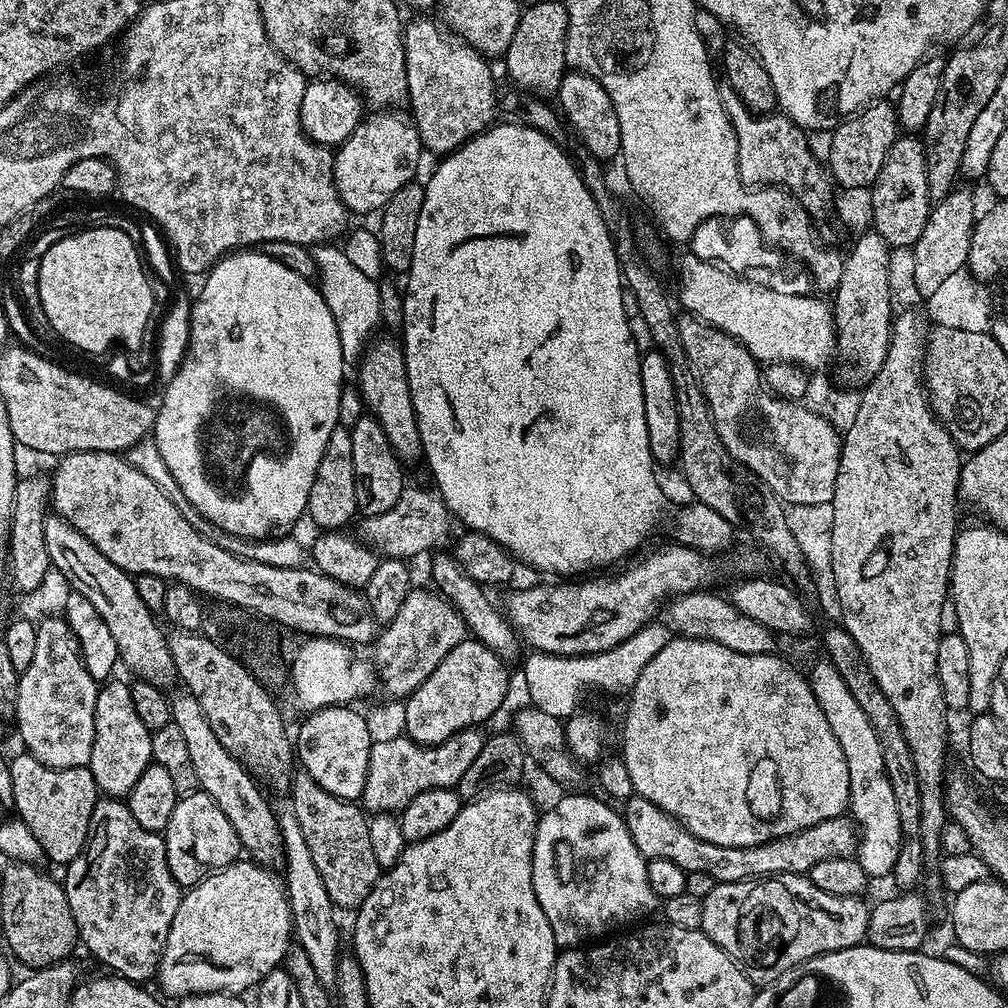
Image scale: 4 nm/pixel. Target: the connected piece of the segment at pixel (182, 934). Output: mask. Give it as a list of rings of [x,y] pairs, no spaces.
[[[240,858],[235,864],[216,869],[181,895],[155,974],[155,979],[160,980],[159,991],[165,997],[183,998],[196,996],[199,992],[244,994],[247,988],[255,989],[266,978],[266,974],[277,971],[283,965],[284,955],[293,943],[294,933],[285,881],[279,875],[276,877],[276,874],[263,864]]]

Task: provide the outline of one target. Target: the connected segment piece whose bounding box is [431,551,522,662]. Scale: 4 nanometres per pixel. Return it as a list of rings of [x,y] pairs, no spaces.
[[[437,551],[431,557],[432,560],[432,580],[435,591],[441,596],[452,601],[452,605],[460,611],[460,617],[468,626],[469,633],[475,639],[482,641],[490,650],[494,650],[494,654],[498,654],[498,658],[505,662],[519,661],[522,656],[522,641],[516,634],[516,629],[508,623],[505,613],[500,612],[492,605],[492,600],[487,596],[485,589],[478,582],[474,582],[474,578],[470,578],[470,574],[466,574],[466,570],[462,570],[462,566],[458,566],[455,555],[451,551]]]

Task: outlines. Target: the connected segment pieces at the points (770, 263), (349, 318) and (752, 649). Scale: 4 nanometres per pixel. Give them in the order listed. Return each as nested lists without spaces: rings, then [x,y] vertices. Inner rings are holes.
[[[748,216],[707,219],[695,228],[688,246],[691,255],[699,260],[718,263],[736,275],[750,275],[757,281],[767,281],[768,286],[778,293],[803,296],[811,291],[811,277],[799,267],[792,265],[779,249],[768,244],[757,224]]]
[[[334,244],[313,247],[312,257],[317,265],[317,281],[324,301],[330,307],[338,328],[343,360],[346,364],[357,363],[371,337],[370,332],[381,321],[379,283],[367,278],[365,272],[350,261],[347,251],[334,247]]]
[[[701,590],[672,597],[663,609],[663,623],[676,636],[686,636],[690,640],[713,640],[729,650],[738,650],[738,654],[771,653],[774,634],[770,629],[762,626],[762,622],[754,622],[754,618],[746,618],[746,614],[739,612],[729,599],[724,597],[723,600],[712,591]]]

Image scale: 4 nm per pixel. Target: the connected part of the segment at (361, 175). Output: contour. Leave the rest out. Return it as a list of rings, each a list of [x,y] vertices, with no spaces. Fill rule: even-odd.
[[[376,110],[365,115],[354,134],[350,134],[350,138],[346,138],[334,152],[332,177],[344,207],[352,214],[379,213],[397,190],[417,179],[420,154],[419,131],[407,111]]]

